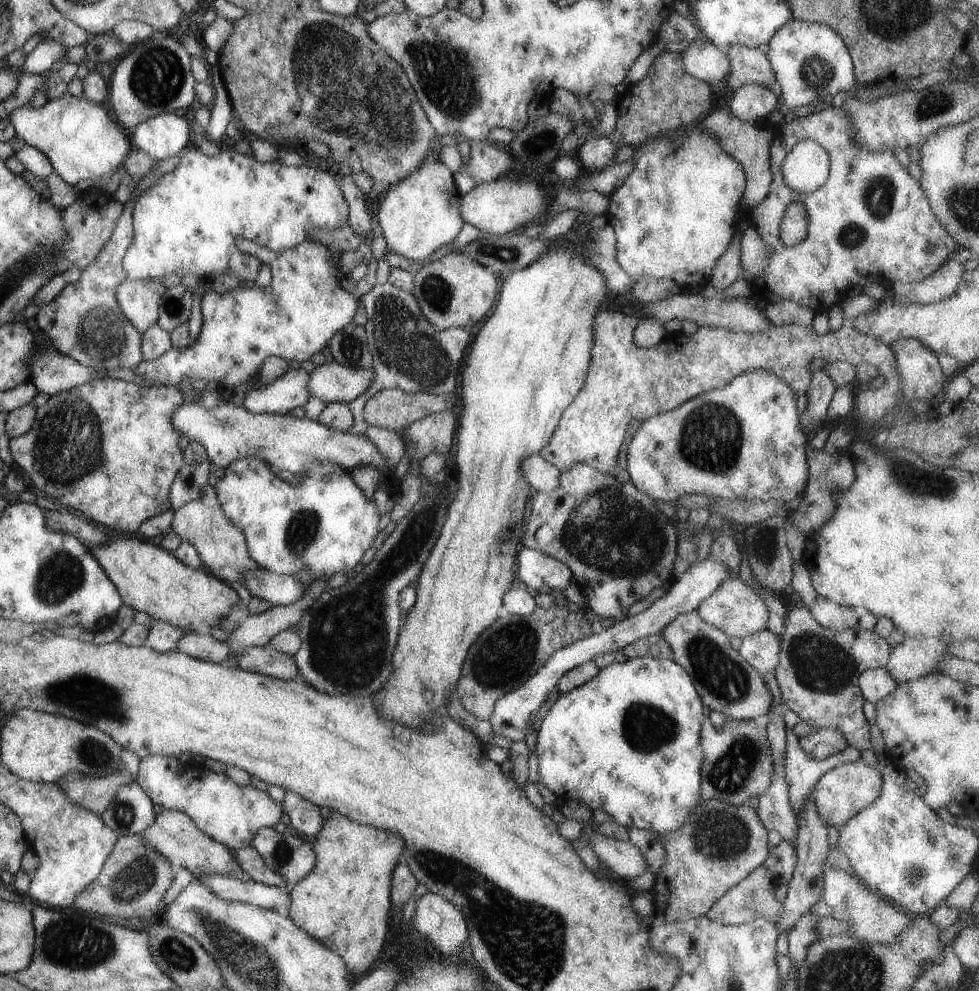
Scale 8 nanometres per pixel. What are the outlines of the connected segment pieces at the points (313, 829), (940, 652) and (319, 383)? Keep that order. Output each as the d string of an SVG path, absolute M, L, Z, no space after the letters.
M292 791L286 792L282 804L290 818L290 829L295 834L306 839L313 839L320 832L325 821L321 807L302 799L301 795Z
M906 636L902 643L891 647L889 661L885 667L897 683L905 683L921 679L930 673L936 673L937 665L947 655L949 655L947 644L937 638Z
M336 361L318 365L309 374L309 398L318 397L326 404L349 404L370 388L374 375L373 368L347 367Z

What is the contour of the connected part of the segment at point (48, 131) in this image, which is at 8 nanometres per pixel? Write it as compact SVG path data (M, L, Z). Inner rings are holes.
M66 93L63 97L47 101L41 108L33 108L28 104L16 107L10 113L10 122L14 125L18 138L24 140L26 145L41 150L52 164L54 173L72 186L79 186L84 180L112 178L133 149L128 132L110 118L101 104L94 104L83 96L78 98Z

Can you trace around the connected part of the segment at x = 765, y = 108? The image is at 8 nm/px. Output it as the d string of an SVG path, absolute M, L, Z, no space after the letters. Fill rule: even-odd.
M743 84L738 87L730 102L731 113L747 123L762 122L769 114L781 107L781 99L768 87Z

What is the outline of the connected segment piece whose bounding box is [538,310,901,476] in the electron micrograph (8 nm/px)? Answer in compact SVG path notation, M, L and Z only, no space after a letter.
M597 310L593 318L593 335L587 377L576 395L576 398L563 412L562 418L551 436L550 442L538 452L546 462L557 466L561 472L568 470L573 464L582 463L592 468L615 476L618 452L622 446L628 424L636 418L649 419L654 415L671 411L682 405L688 399L712 389L726 386L735 376L744 371L765 370L780 377L797 398L807 394L812 370L810 364L816 361L844 361L855 367L860 363L873 364L886 382L878 392L866 392L866 402L854 402L858 416L864 420L879 421L890 413L899 402L899 372L895 364L895 354L883 342L868 335L863 335L852 325L841 326L833 334L816 334L811 328L800 325L772 325L763 331L731 331L730 329L715 329L699 327L692 336L683 332L668 335L654 348L640 348L632 338L634 329L638 326L639 318L622 312Z

